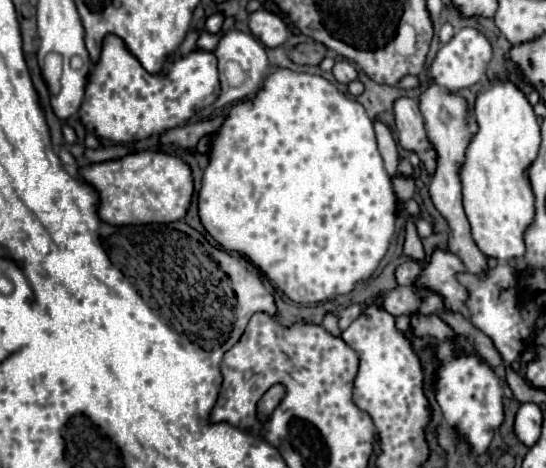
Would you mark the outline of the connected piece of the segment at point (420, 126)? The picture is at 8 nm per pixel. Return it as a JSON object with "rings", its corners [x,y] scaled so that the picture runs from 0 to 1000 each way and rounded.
{"rings":[[[729,207],[722,216],[722,250],[725,250],[725,276],[729,276],[733,310],[740,318],[762,323],[773,335],[773,344],[780,348],[784,370],[791,370],[795,365],[799,327],[791,323],[791,314],[784,306],[777,259],[773,259],[773,241],[766,233],[762,212]]]}

